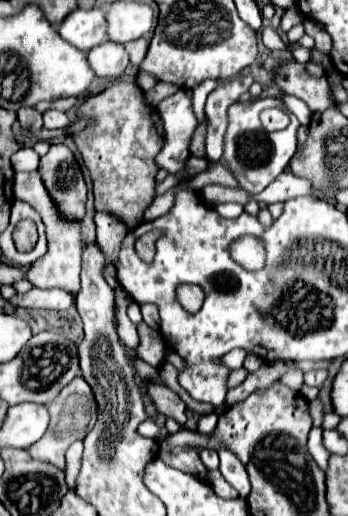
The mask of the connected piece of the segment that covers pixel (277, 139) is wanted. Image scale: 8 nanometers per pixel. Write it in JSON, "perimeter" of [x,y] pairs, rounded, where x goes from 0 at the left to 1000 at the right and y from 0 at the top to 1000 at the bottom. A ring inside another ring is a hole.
{"perimeter":[[[747,186],[713,198],[678,198],[655,209],[655,252],[644,264],[644,302],[632,318],[655,326],[690,360],[718,376],[747,376],[782,349],[793,349],[851,295],[851,252],[862,244],[856,229],[822,209],[805,190],[787,186]],[[764,209],[810,209],[833,225],[833,240],[799,256],[764,256],[747,236],[747,217]]]}

